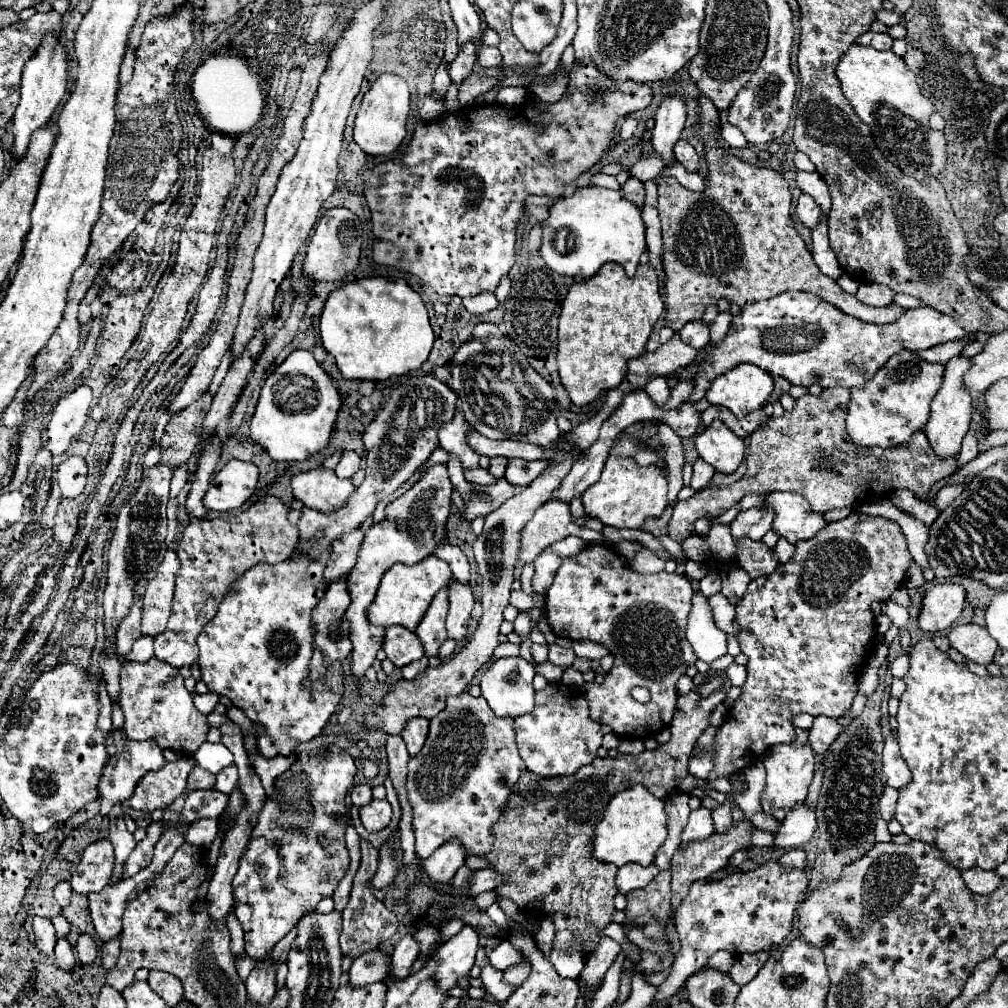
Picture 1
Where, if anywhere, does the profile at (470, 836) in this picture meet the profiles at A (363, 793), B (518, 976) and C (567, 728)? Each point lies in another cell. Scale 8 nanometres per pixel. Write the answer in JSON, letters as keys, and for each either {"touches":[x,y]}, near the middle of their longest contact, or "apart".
{"A":"apart","B":"apart","C":{"touches":[517,746]}}

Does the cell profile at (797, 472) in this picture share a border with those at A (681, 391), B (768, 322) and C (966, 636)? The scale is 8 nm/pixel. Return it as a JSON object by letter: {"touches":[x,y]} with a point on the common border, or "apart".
{"A":"apart","B":{"touches":[838,386]},"C":"apart"}

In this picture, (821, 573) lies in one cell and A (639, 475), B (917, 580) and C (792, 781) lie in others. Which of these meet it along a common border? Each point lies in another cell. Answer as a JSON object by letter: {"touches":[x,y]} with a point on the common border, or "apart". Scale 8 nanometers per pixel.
{"A":"apart","B":{"touches":[905,572]},"C":{"touches":[780,743]}}

